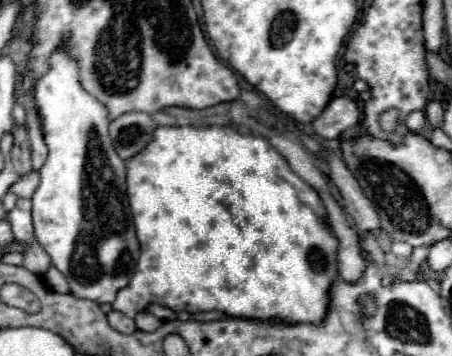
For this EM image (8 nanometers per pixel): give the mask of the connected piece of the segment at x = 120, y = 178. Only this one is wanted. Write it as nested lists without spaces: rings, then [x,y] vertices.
[[[65,42],[49,56],[49,70],[35,84],[35,106],[49,150],[47,162],[39,170],[41,182],[31,198],[35,238],[51,256],[51,264],[67,278],[71,294],[111,304],[117,292],[129,284],[139,260],[139,242],[125,192],[125,162],[117,156],[109,138],[107,106],[81,86],[79,62],[69,56]]]

